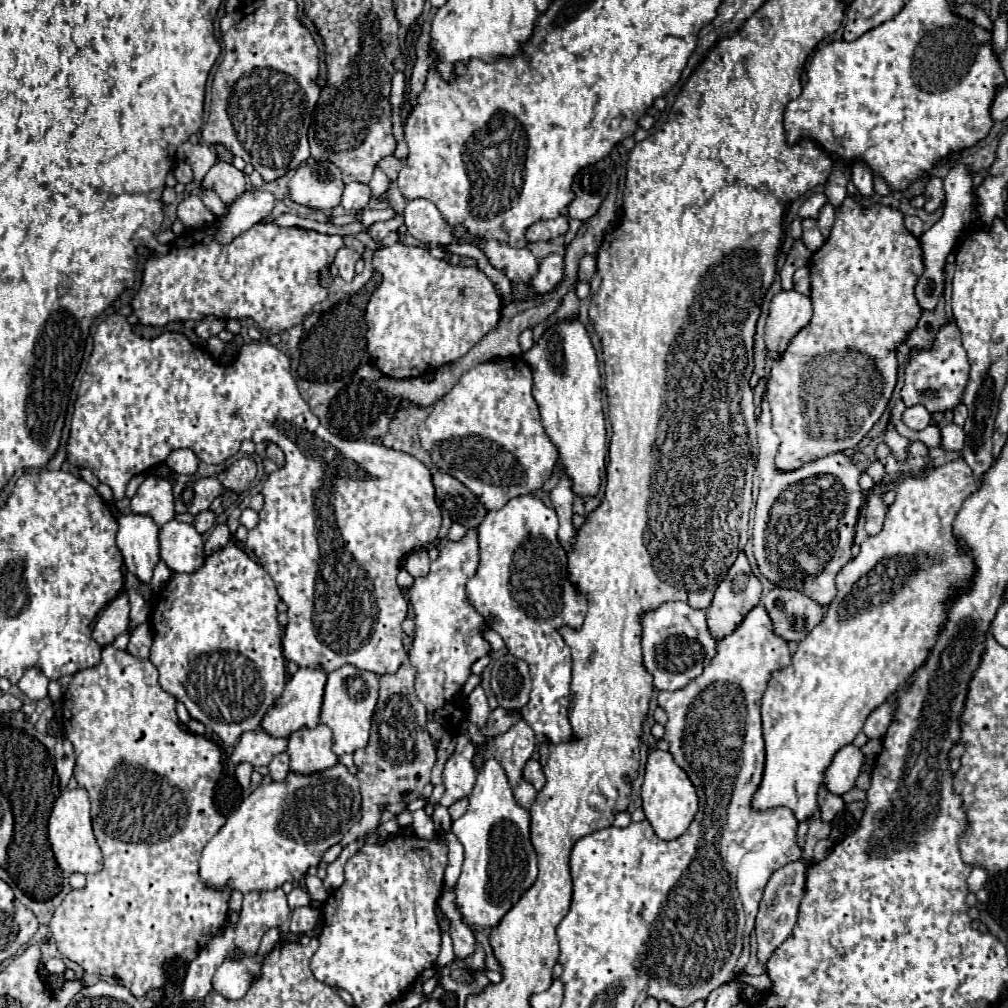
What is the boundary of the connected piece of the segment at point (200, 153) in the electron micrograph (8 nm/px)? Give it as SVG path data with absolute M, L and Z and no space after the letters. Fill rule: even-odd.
M197 143L189 155L189 165L193 169L195 181L203 181L203 177L207 175L207 171L217 163L217 155L215 151L205 145L205 143Z

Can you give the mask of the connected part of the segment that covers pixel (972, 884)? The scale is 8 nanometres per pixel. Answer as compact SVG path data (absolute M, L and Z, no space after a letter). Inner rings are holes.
M977 865L973 871L971 871L971 875L969 875L969 879L967 879L967 883L969 883L969 889L971 891L979 891L981 887L983 887L983 883L987 881L987 869L985 867L981 867L981 865Z

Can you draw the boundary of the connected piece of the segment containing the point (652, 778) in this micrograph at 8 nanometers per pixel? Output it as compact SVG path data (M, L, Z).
M655 749L649 753L647 765L645 765L645 781L641 787L641 801L643 801L643 811L645 811L647 821L651 823L655 835L663 841L681 837L687 831L689 823L693 821L697 813L695 787L691 785L685 771L679 765L675 765L669 751Z

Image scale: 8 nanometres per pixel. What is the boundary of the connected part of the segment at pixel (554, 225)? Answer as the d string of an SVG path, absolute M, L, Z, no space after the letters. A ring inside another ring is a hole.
M559 215L557 219L547 219L547 221L537 221L527 229L527 241L549 241L557 235L563 235L567 231L567 219Z

